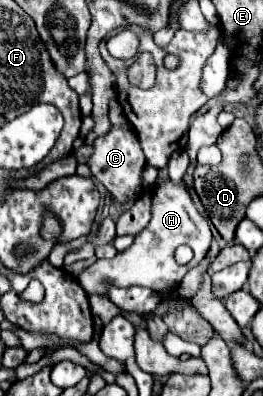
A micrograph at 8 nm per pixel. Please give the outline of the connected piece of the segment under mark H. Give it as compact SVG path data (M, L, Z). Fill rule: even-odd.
M165 178L163 182L157 182L151 190L151 220L139 234L135 234L135 242L127 250L117 252L117 256L111 260L97 260L93 266L83 270L77 280L87 294L103 294L103 296L105 296L105 282L115 286L145 286L155 292L165 288L177 288L183 276L207 256L209 246L211 246L211 228L195 208L185 182L175 184L169 178ZM181 244L191 246L195 252L195 258L185 266L179 266L173 258L175 248Z

